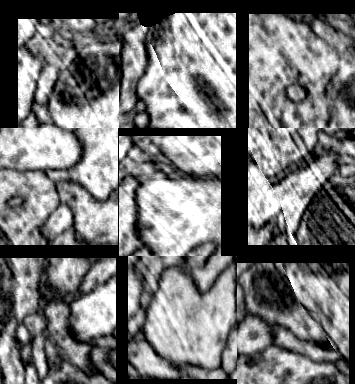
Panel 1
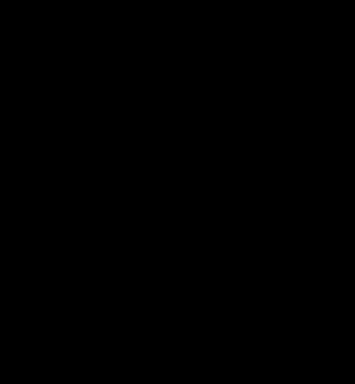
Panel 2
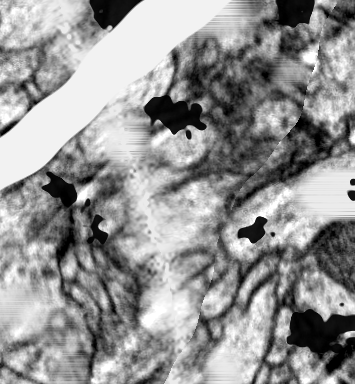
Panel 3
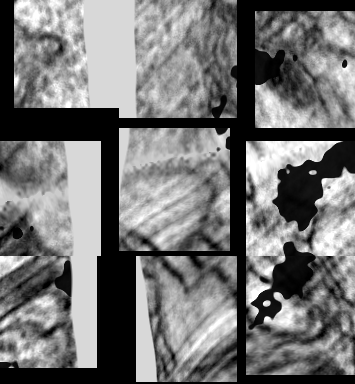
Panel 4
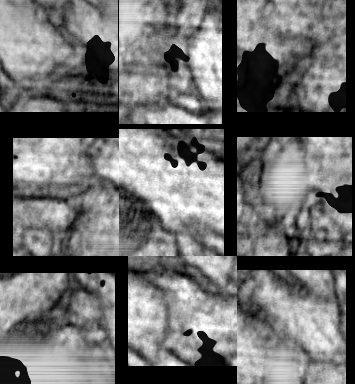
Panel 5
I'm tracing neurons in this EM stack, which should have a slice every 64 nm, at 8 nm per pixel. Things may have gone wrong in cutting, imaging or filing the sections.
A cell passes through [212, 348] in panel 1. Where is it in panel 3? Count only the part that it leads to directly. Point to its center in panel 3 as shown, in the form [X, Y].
[246, 338]

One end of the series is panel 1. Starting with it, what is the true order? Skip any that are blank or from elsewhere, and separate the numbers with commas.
1, 4, 5, 3

